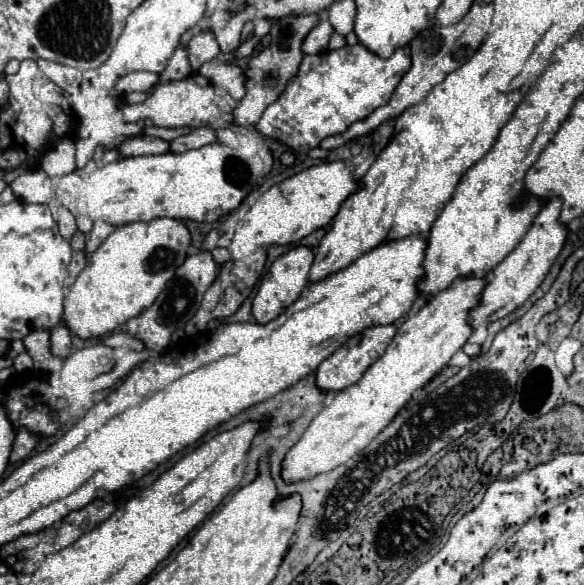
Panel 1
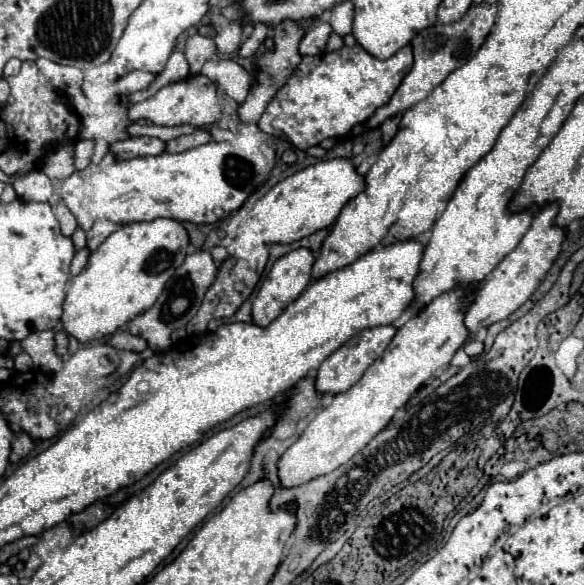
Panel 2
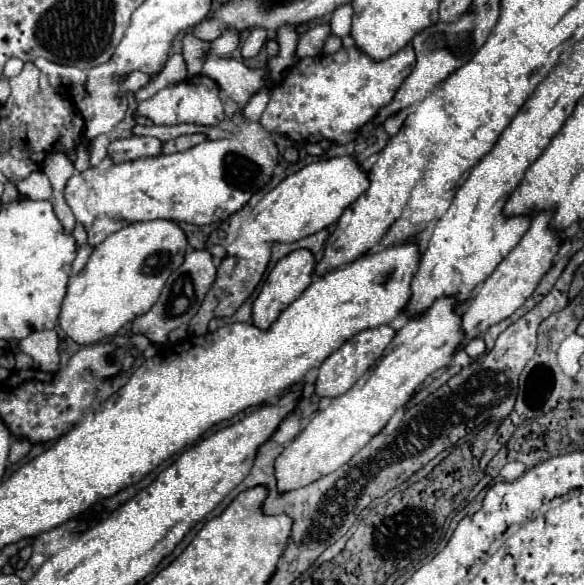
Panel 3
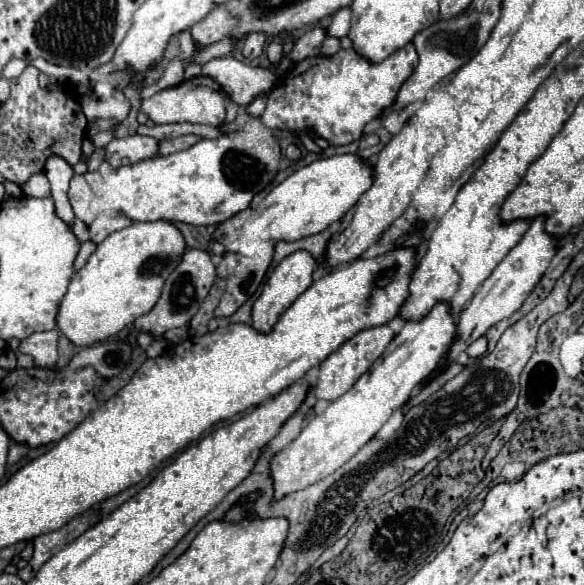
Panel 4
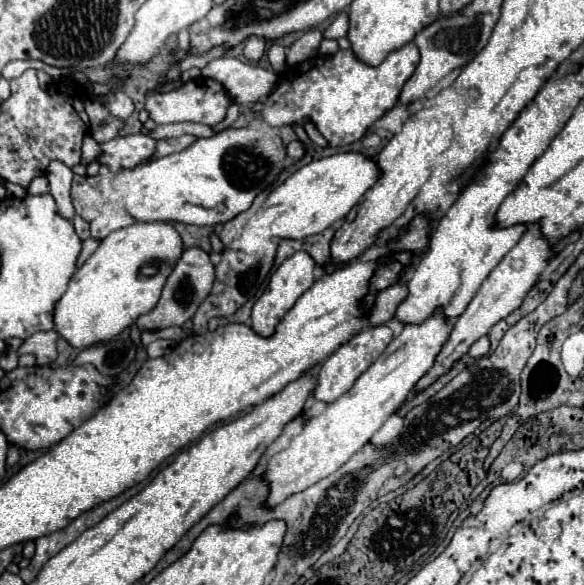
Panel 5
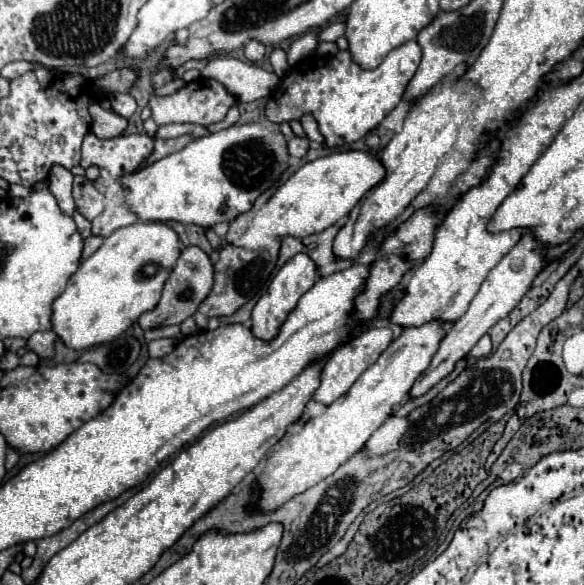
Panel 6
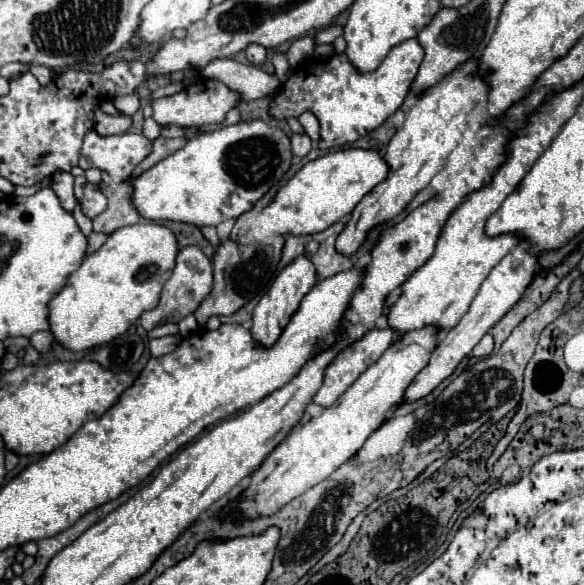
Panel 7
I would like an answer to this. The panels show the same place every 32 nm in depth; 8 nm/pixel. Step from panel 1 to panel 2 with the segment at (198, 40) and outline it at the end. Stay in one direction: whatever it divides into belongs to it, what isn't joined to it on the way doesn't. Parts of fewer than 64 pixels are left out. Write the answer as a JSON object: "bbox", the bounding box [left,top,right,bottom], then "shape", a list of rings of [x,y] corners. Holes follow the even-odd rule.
{"bbox":[184,36,216,74],"shape":[[[190,36],[186,40],[186,48],[184,48],[184,56],[188,60],[188,66],[190,66],[190,74],[198,74],[202,64],[212,58],[216,54],[216,48],[214,48],[214,40],[212,38],[206,38],[206,36]]]}

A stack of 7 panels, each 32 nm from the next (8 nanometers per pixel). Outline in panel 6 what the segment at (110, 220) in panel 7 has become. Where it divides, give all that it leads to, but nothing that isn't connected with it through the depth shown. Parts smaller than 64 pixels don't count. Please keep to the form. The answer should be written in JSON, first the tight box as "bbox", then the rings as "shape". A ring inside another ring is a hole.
{"bbox":[92,190,138,236],"shape":[[[116,190],[114,196],[110,196],[104,212],[92,220],[92,234],[108,236],[118,228],[130,226],[136,222],[138,222],[138,216],[130,212],[130,208],[120,200],[120,190]]]}

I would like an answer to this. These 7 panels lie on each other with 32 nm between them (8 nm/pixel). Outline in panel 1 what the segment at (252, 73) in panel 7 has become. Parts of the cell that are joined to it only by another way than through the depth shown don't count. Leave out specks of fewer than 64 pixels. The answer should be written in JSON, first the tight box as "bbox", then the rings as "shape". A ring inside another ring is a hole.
{"bbox":[200,62,246,100],"shape":[[[212,62],[202,64],[200,74],[206,76],[215,90],[226,90],[228,94],[236,99],[242,100],[246,96],[246,74],[242,68],[238,68],[236,64],[230,62],[220,62],[217,65]]]}

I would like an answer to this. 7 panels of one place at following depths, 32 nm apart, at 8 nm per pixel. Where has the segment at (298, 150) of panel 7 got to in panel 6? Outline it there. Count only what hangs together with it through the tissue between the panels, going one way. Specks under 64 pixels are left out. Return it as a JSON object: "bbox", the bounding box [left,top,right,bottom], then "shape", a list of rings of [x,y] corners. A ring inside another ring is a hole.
{"bbox":[288,136,310,158],"shape":[[[294,136],[290,142],[288,142],[288,150],[290,150],[290,156],[298,156],[298,158],[302,158],[308,150],[310,150],[310,140],[304,136],[304,138],[300,138],[300,136]]]}

